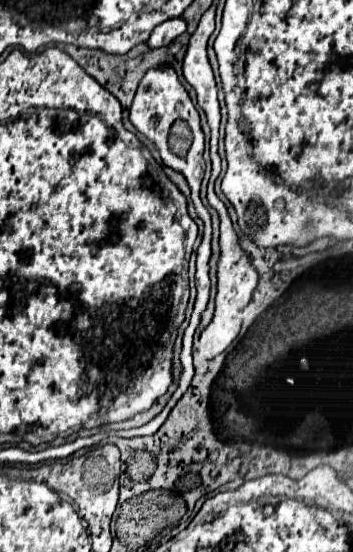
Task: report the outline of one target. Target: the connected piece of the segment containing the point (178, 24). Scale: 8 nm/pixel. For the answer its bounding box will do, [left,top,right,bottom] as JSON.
[147,18,187,48]

